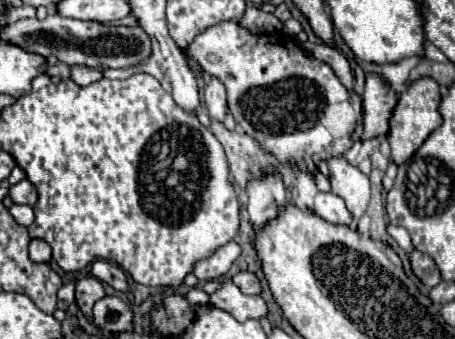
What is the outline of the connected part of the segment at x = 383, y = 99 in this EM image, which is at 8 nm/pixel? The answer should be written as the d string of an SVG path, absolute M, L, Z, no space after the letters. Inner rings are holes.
M367 75L365 79L365 95L363 95L363 115L365 115L365 131L363 139L387 135L389 117L395 107L397 95L387 91L387 85L377 75Z

